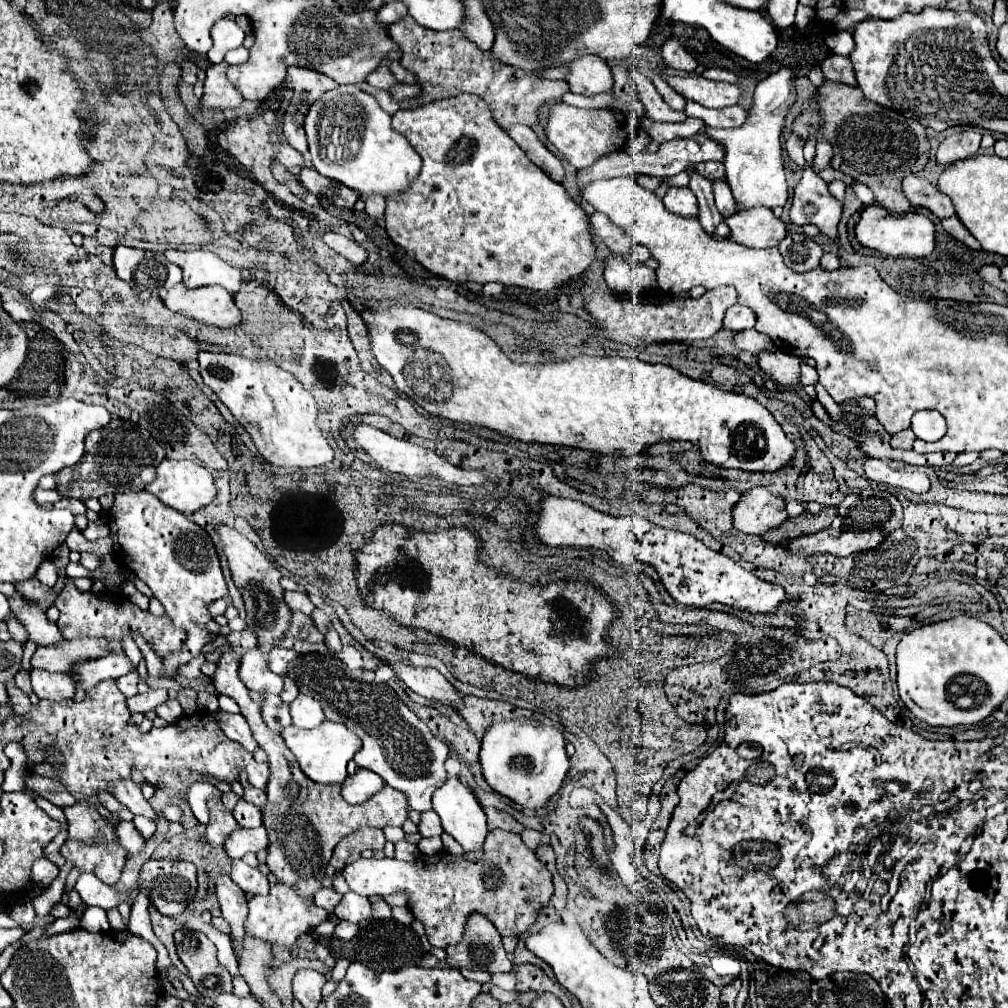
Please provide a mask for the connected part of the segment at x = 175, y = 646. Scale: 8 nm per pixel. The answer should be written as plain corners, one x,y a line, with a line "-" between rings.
66,578
66,586
62,588
60,596
56,598
56,608
60,610
60,618
58,618
58,628
62,632
64,638
72,640
78,636
104,636
108,640
108,646
112,652
120,652
122,646
122,634
124,630
138,630
144,640
152,646
152,650
158,656
164,656
168,652
176,652
184,646
186,642
186,632
182,628
178,628
170,616
154,616
148,610
140,610
136,604
132,604
128,598
122,596
122,592
102,592
102,594
94,594
94,592
80,592
70,578

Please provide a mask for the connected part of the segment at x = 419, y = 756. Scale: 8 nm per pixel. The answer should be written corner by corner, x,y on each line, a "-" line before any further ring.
300,654
294,662
290,662
288,676
296,682
300,692
310,694
322,704
328,720
346,724
346,728
350,728
356,736
360,736
362,752
354,756
358,768
376,772
388,786
404,792
408,798
408,806
414,808
416,812
428,812
432,808
432,794
446,780
444,762
448,758
448,746
428,730
428,726
398,698
398,694
390,686
376,684
374,672
370,670
350,670
340,658
320,654

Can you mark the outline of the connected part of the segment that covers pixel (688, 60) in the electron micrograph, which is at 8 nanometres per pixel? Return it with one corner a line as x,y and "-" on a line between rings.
670,38
670,40
664,42
664,46
662,46
662,56
664,56
664,60
666,60
672,68
676,68
676,70
692,72
692,70
696,70
696,66
698,66
694,52
690,52
690,48
686,48
686,44
682,44
678,38

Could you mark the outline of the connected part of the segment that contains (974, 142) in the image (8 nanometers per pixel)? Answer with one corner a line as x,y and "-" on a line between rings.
966,130
966,132
956,132
952,136
948,136
936,152
936,164
940,168
946,168
958,160
966,160
970,156
976,156
980,152
980,140
982,134
974,132
974,130

